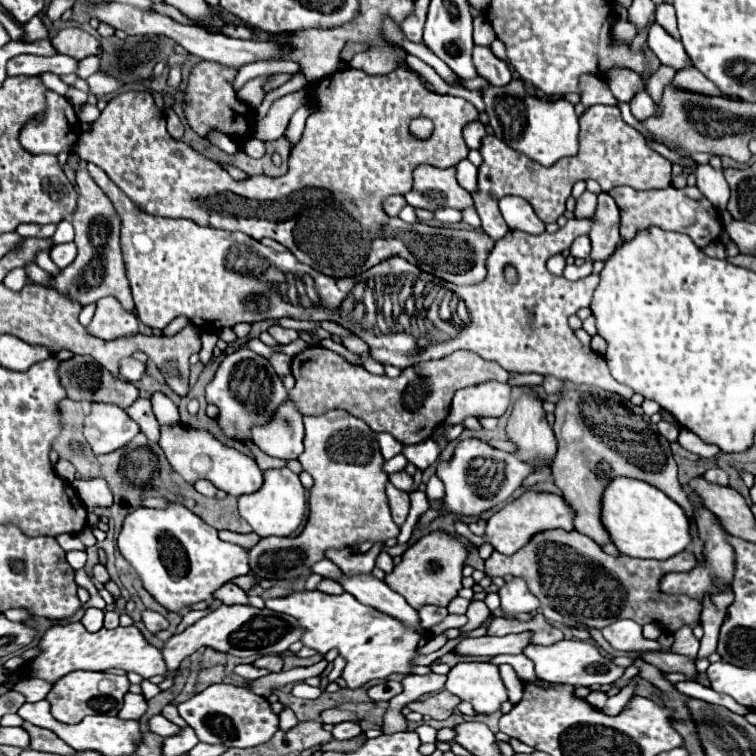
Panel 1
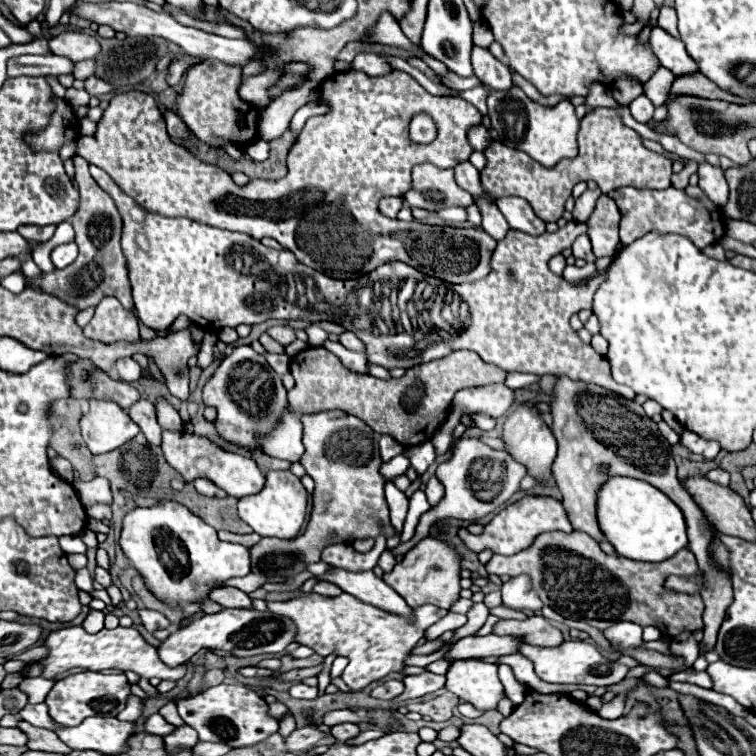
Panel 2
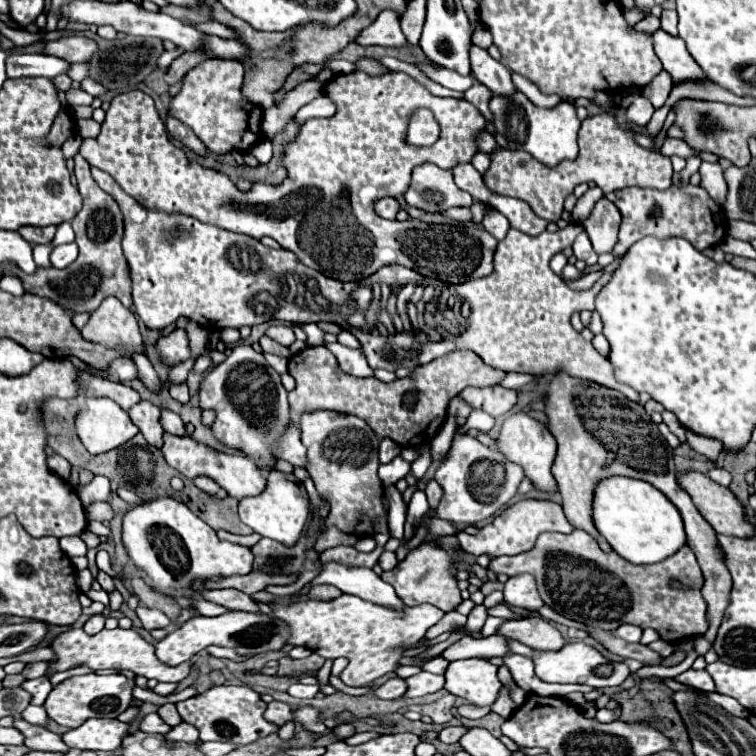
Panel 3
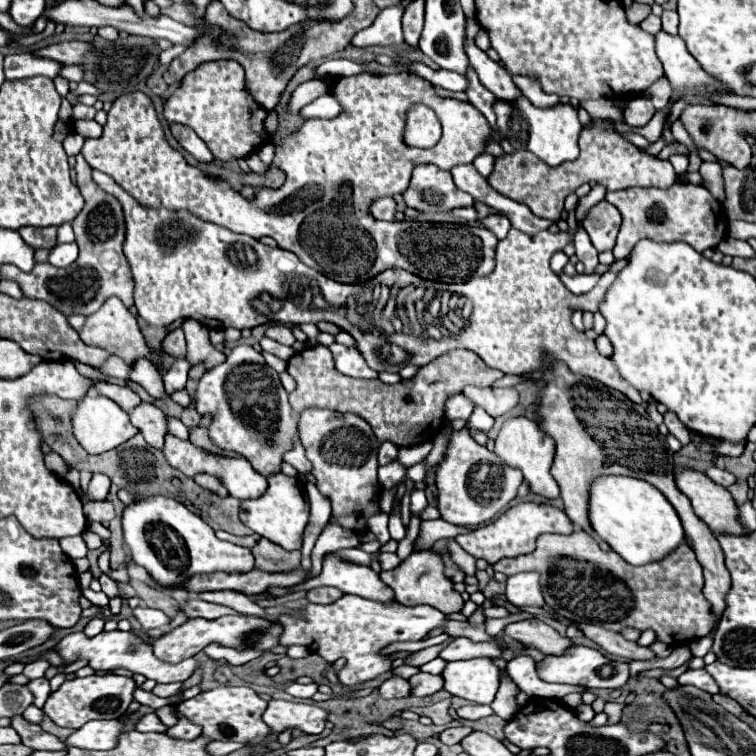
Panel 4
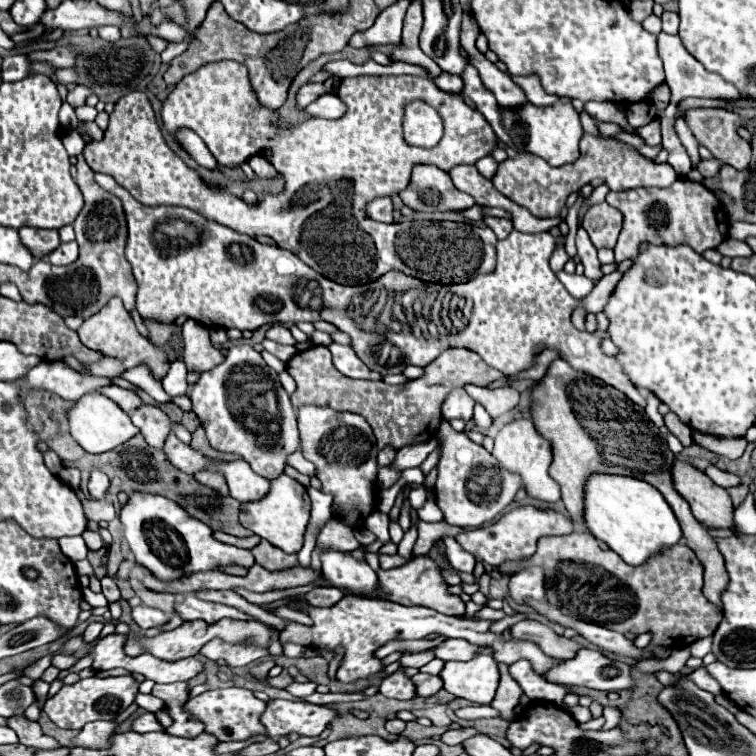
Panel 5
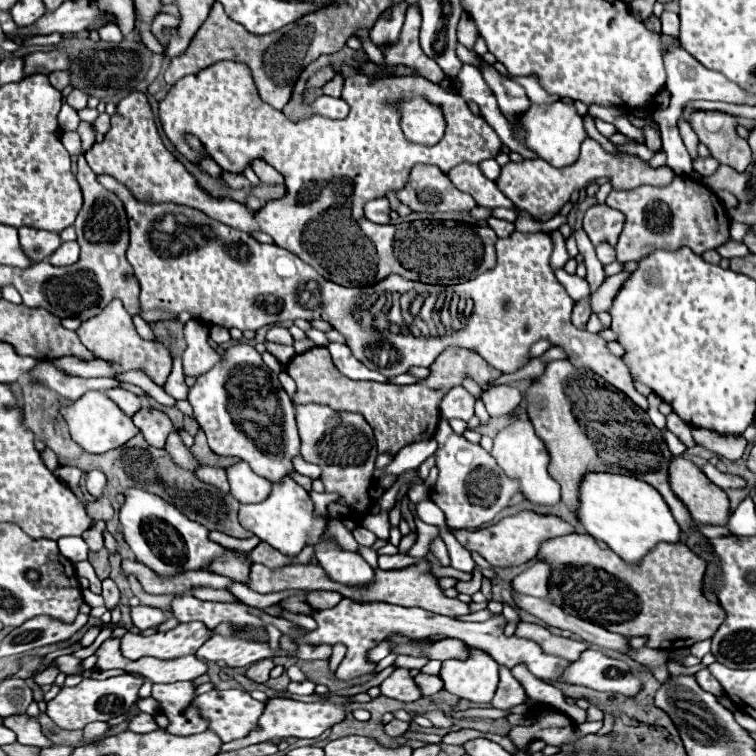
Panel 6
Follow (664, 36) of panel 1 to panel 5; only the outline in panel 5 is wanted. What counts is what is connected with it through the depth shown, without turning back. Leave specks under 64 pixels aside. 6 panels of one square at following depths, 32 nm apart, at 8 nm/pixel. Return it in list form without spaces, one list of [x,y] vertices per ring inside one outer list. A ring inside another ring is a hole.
[[[666,32],[658,34],[658,52],[660,58],[664,62],[664,72],[666,72],[666,84],[672,90],[672,106],[678,106],[680,100],[688,98],[688,96],[698,96],[698,98],[716,98],[716,100],[734,100],[740,98],[740,92],[724,82],[720,76],[716,76],[714,72],[708,72],[702,64],[696,64],[696,60],[692,60],[692,56],[688,56],[688,52],[684,52],[684,44],[680,40],[680,36],[670,36]]]

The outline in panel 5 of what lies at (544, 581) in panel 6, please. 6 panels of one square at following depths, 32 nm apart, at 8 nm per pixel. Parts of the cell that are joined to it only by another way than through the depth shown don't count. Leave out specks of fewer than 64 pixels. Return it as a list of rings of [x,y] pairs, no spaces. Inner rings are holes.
[[[528,568],[518,574],[512,574],[508,594],[516,604],[524,604],[524,600],[544,600],[542,568]]]

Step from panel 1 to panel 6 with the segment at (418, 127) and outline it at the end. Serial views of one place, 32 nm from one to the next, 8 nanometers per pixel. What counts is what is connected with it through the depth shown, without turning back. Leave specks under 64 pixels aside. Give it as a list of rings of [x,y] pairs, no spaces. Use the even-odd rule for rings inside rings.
[[[410,98],[400,104],[402,130],[414,144],[434,146],[446,128],[440,108],[432,106],[426,98]]]

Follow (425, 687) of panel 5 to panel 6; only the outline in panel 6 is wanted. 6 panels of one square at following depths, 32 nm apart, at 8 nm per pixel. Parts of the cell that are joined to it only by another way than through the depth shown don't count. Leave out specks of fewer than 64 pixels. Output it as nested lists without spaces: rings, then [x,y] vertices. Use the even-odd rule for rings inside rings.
[[[420,672],[418,676],[414,676],[414,680],[416,680],[422,696],[432,696],[432,694],[436,694],[438,690],[442,690],[442,680],[440,680],[440,676],[430,676],[430,674],[422,674],[422,672]]]

